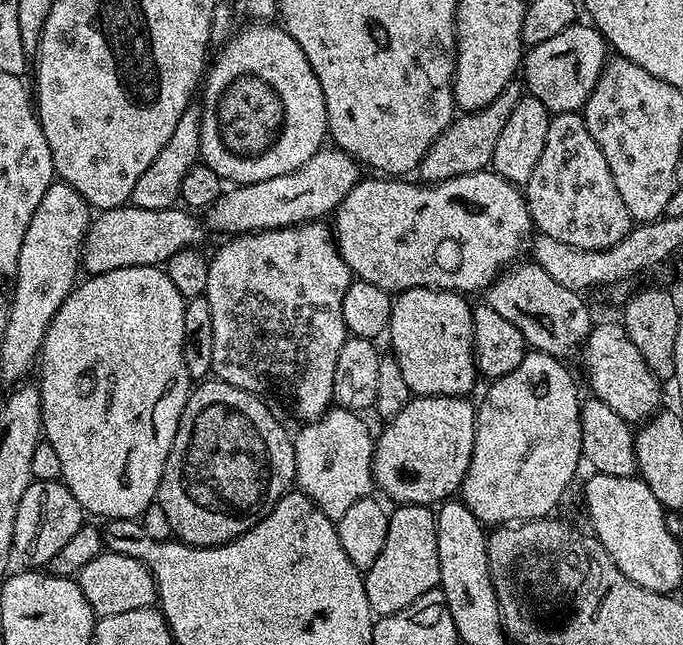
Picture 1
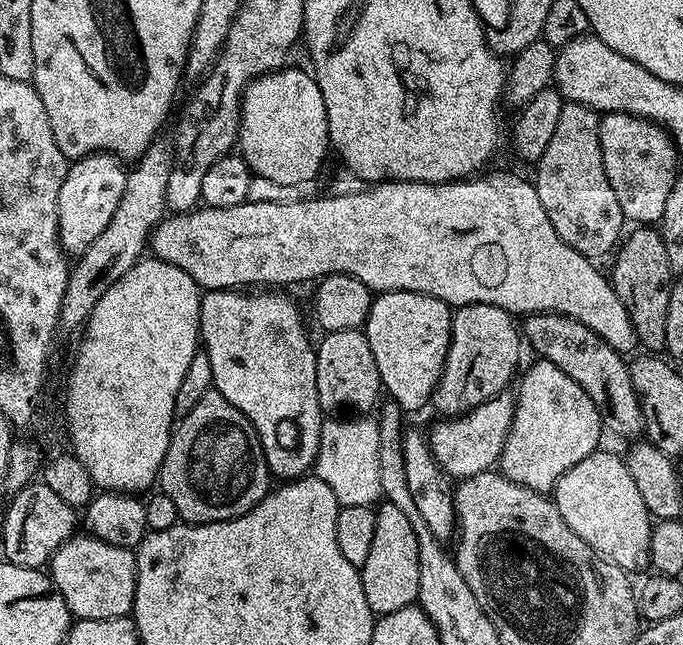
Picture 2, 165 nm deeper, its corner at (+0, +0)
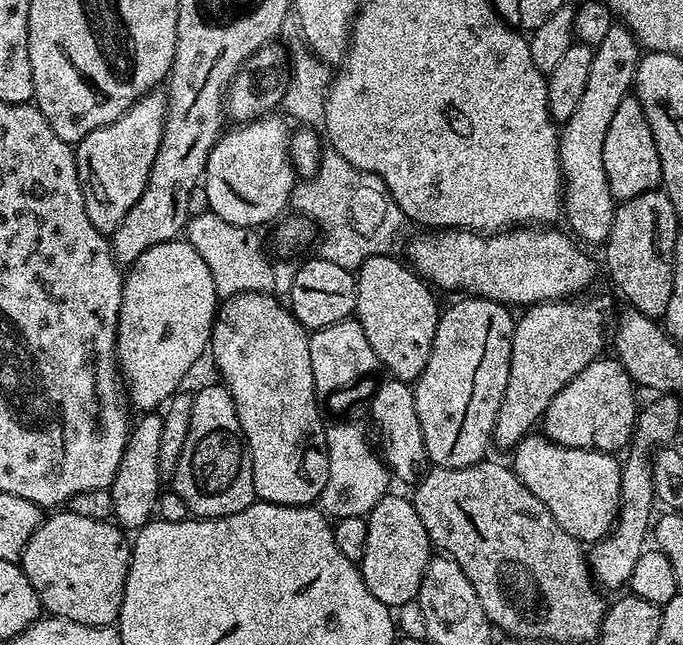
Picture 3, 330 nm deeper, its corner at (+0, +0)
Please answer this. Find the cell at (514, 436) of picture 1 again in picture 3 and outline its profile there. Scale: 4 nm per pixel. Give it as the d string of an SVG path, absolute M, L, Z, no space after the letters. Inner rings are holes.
M597 358L586 366L550 402L542 417L542 432L553 444L567 448L585 448L595 452L620 454L629 447L636 428L638 403L637 385L615 358ZM544 428L544 429L543 429ZM621 451L621 452L620 452Z

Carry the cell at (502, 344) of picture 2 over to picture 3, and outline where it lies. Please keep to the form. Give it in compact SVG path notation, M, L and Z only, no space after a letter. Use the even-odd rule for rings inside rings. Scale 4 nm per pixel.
M460 298L457 304L445 307L440 314L440 321L434 334L434 346L430 350L430 358L422 370L422 374L414 382L414 406L418 410L418 422L422 422L422 438L426 442L426 454L429 461L438 468L465 468L471 464L478 464L485 459L484 452L493 443L492 431L498 418L498 410L502 406L502 398L506 394L506 382L510 374L510 358L512 357L512 329L514 327L514 316L503 304L493 300L481 300L479 298Z

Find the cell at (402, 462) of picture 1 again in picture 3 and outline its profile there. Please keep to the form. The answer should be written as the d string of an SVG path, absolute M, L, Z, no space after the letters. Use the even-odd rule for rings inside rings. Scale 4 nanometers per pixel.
M569 298L567 300L547 300L545 304L534 304L527 309L528 312L524 317L515 321L512 329L512 357L510 358L510 374L508 375L508 381L506 382L506 394L502 398L502 406L498 410L498 418L496 419L496 425L492 431L492 439L495 447L508 448L508 450L515 449L516 445L529 435L533 431L532 428L541 423L545 410L550 406L550 402L554 402L554 398L558 394L558 390L562 390L562 386L566 386L566 382L573 380L582 370L586 370L586 366L590 366L590 362L594 362L603 352L600 352L606 348L606 336L604 340L604 312L600 309L600 304L596 300L584 300L588 298Z

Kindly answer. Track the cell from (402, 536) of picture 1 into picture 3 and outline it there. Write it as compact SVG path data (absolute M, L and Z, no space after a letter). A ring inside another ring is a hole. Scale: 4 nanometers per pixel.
M389 494L383 496L374 505L366 519L368 521L366 554L362 554L358 567L370 594L374 594L374 598L378 598L378 602L387 604L393 610L399 610L403 604L411 605L415 601L416 595L419 594L419 586L428 562L434 556L434 545L426 534L426 526L422 526L422 518L418 518L418 510L412 505L411 499L407 495Z

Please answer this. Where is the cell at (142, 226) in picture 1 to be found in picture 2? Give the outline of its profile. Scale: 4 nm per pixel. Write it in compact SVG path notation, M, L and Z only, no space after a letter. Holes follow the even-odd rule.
M492 172L477 175L466 180L452 180L448 184L423 184L413 180L385 180L364 186L361 192L349 190L332 196L320 196L317 200L292 200L287 204L284 200L255 200L249 198L238 206L225 208L197 207L190 212L178 212L165 215L160 225L152 232L150 252L155 259L170 262L170 266L178 266L178 270L186 270L190 278L202 290L213 288L243 289L245 286L288 286L284 284L300 284L303 280L319 282L325 276L353 276L358 278L373 293L381 292L417 292L438 298L450 306L461 304L489 304L513 314L535 314L537 312L557 312L560 316L569 316L582 326L590 326L594 334L598 334L615 352L621 354L635 353L638 348L636 331L628 317L626 306L622 306L622 298L612 289L612 281L595 268L593 261L587 256L578 254L574 246L566 246L562 238L558 238L558 230L550 226L550 218L546 218L546 210L542 210L542 202L538 202L536 185L531 179L523 180L512 172Z

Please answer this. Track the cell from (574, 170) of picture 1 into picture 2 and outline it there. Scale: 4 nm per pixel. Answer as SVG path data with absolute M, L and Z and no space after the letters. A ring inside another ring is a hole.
M566 102L554 135L546 145L546 154L534 164L538 202L542 202L546 218L550 218L550 226L558 230L558 238L562 238L566 246L574 246L578 254L589 258L611 253L621 243L626 228L622 206L618 206L618 198L610 186L610 178L606 178L602 162L600 117L601 113L584 104Z

